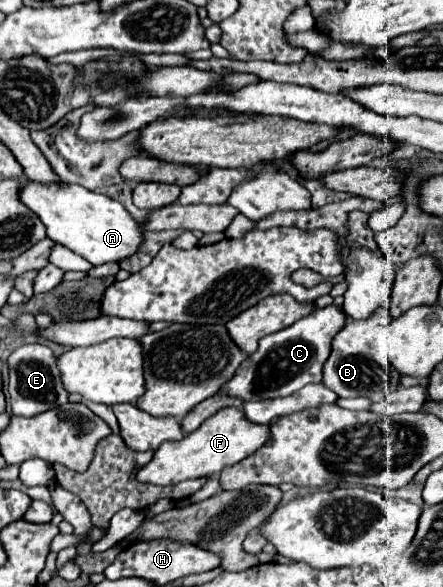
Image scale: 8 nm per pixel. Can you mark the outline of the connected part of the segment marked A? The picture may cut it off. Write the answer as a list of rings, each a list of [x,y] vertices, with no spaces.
[[[25,181],[25,189],[21,189],[21,201],[39,215],[51,241],[79,253],[95,267],[129,259],[145,241],[141,223],[137,223],[119,201],[95,191],[87,191],[81,185],[41,185]]]

